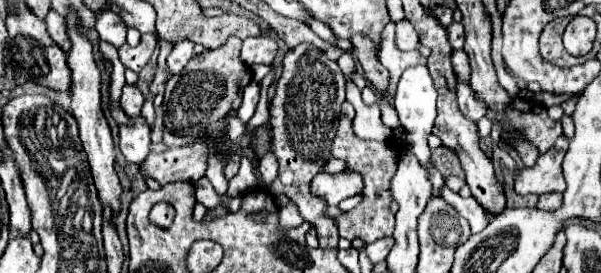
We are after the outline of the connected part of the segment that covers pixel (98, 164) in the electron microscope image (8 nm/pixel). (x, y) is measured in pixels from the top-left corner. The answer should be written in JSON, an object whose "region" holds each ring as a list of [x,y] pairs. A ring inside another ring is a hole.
{"region":[[[69,18],[67,20],[69,26],[69,38],[73,42],[71,50],[69,50],[69,68],[73,72],[73,86],[71,86],[71,108],[73,108],[73,116],[79,122],[79,136],[83,142],[83,148],[87,152],[89,158],[89,166],[91,166],[91,174],[93,174],[93,182],[97,186],[97,196],[101,198],[103,208],[111,210],[111,216],[117,216],[119,206],[121,206],[121,184],[115,172],[115,148],[113,148],[113,138],[111,138],[111,130],[109,124],[103,116],[101,110],[101,72],[93,60],[93,48],[91,42],[83,36],[83,32],[77,28],[77,20]]]}

